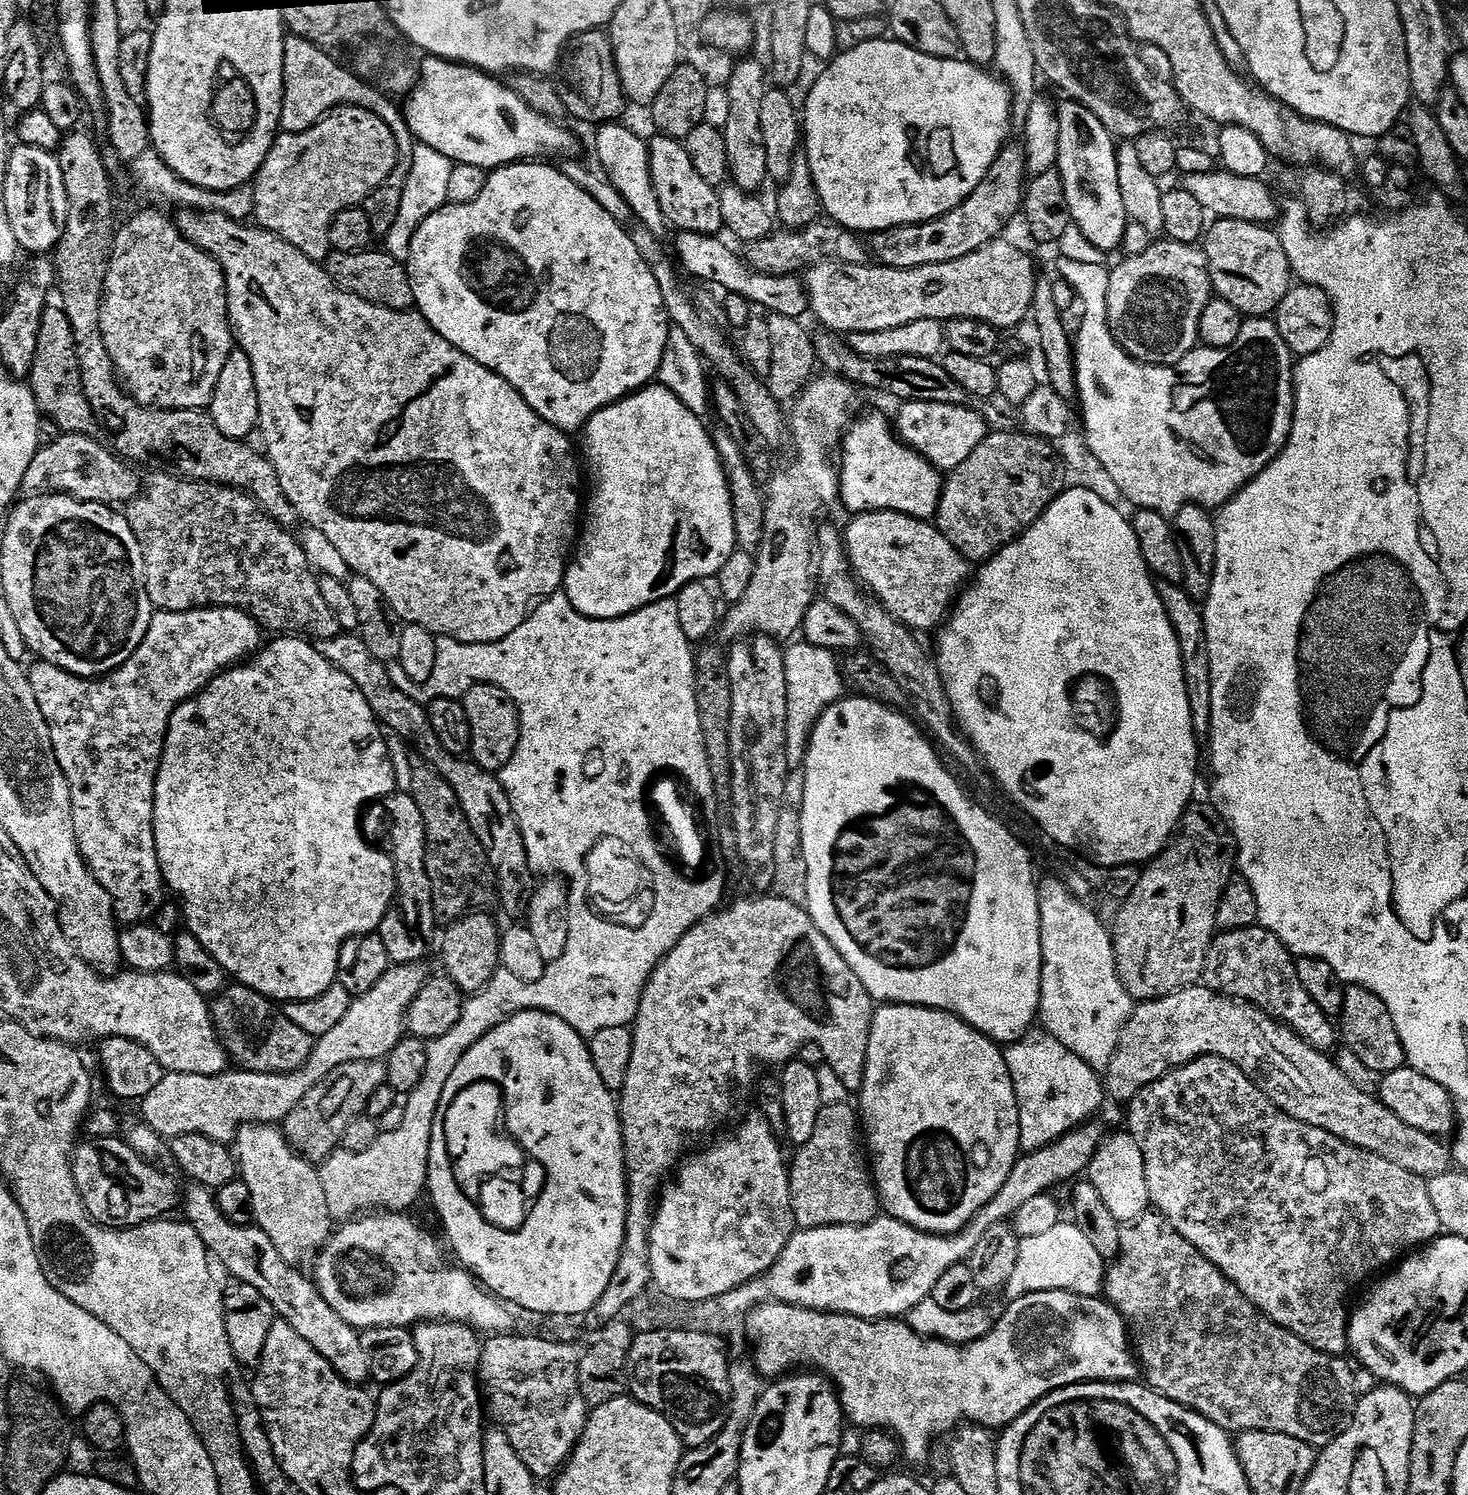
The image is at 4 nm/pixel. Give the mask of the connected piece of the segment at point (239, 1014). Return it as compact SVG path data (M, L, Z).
M229 983L210 1000L212 1025L216 1027L216 1034L220 1044L227 1052L229 1061L237 1069L245 1072L293 1072L294 1069L303 1068L305 1061L312 1052L314 1038L306 1034L299 1026L294 1026L284 1017L283 1011L268 997L258 994L253 988L245 984Z

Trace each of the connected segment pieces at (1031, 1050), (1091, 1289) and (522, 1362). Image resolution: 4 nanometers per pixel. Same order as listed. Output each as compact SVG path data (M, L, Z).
M1043 1030L1029 1031L1019 1040L1009 1043L1003 1053L1014 1097L1014 1124L1015 1127L1016 1124L1020 1127L1020 1144L1025 1153L1037 1152L1072 1129L1079 1128L1081 1124L1095 1117L1092 1115L1099 1110L1100 1103L1105 1103L1106 1093L1097 1069L1066 1050L1062 1042L1058 1042Z
M1061 1220L1041 1234L1019 1239L1017 1261L1004 1290L1012 1298L1046 1290L1062 1290L1082 1297L1100 1296L1105 1271L1104 1257L1087 1241L1086 1234L1072 1221Z
M509 1334L507 1336L489 1335L483 1341L478 1361L478 1384L482 1389L482 1396L488 1399L488 1408L492 1416L497 1420L499 1431L510 1438L510 1446L522 1458L522 1462L531 1470L533 1477L555 1477L564 1467L577 1439L577 1429L568 1428L568 1424L552 1412L552 1408L560 1408L564 1400L560 1396L552 1396L552 1359L558 1352L557 1345L543 1335L533 1334Z

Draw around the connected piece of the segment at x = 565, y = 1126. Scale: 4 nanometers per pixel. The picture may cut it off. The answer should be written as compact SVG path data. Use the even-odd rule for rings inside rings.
M536 1006L525 1008L523 1012L513 1012L471 1044L457 1060L444 1086L450 1086L450 1082L462 1084L470 1078L496 1078L496 1074L502 1072L496 1060L474 1062L476 1058L498 1058L498 1062L506 1060L506 1094L512 1096L506 1098L506 1116L514 1116L514 1120L506 1118L506 1124L516 1130L514 1134L524 1154L526 1178L520 1174L520 1186L514 1186L514 1190L472 1190L476 1202L484 1208L476 1212L490 1212L480 1216L486 1226L502 1232L502 1242L492 1244L498 1240L490 1240L490 1248L494 1246L492 1250L476 1250L472 1256L462 1258L472 1258L470 1262L474 1262L474 1258L482 1258L474 1254L484 1254L484 1266L476 1266L473 1275L491 1295L509 1306L537 1312L540 1318L576 1318L572 1316L591 1313L606 1286L610 1286L610 1278L624 1251L628 1190L617 1101L602 1078L598 1078L585 1037L554 1014ZM514 1082L520 1084L518 1092L522 1098L514 1098L514 1094L510 1094L514 1090ZM536 1170L544 1170L546 1176L544 1188L540 1188L538 1194L534 1176Z

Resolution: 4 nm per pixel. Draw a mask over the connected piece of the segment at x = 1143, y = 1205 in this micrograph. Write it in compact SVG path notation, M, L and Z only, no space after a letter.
M1120 1130L1113 1136L1105 1135L1101 1139L1096 1152L1088 1159L1086 1180L1092 1184L1102 1202L1106 1204L1106 1210L1110 1210L1110 1214L1114 1214L1116 1220L1121 1222L1137 1220L1149 1207L1142 1154L1134 1138L1129 1136L1127 1131Z

